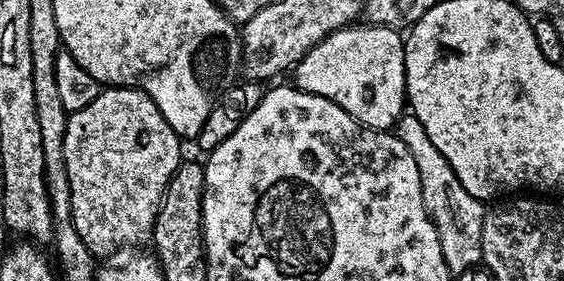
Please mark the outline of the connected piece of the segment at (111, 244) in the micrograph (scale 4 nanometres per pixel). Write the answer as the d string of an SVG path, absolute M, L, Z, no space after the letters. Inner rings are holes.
M107 87L100 90L97 101L77 109L67 116L65 129L65 169L69 173L69 189L73 201L73 225L81 233L81 241L97 257L111 255L126 243L150 240L155 230L155 218L163 203L169 181L178 169L181 140L161 117L161 109L137 87Z

